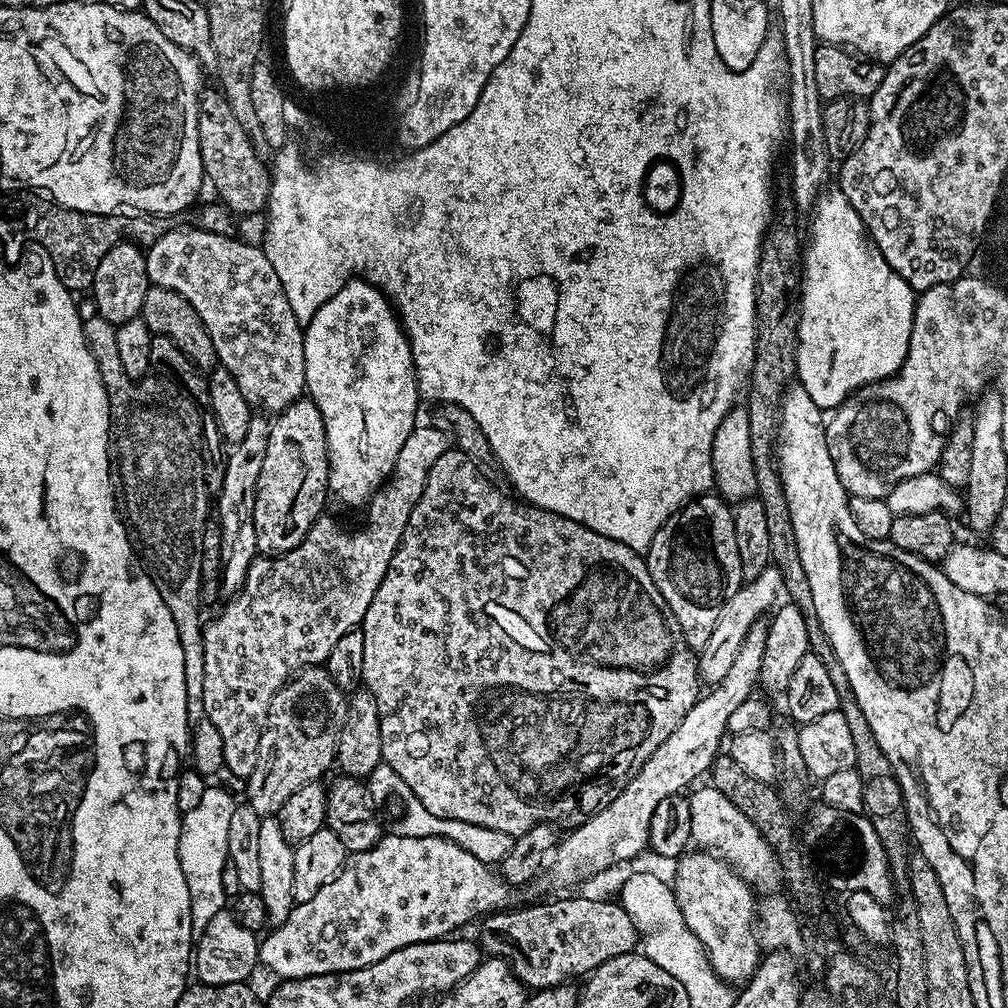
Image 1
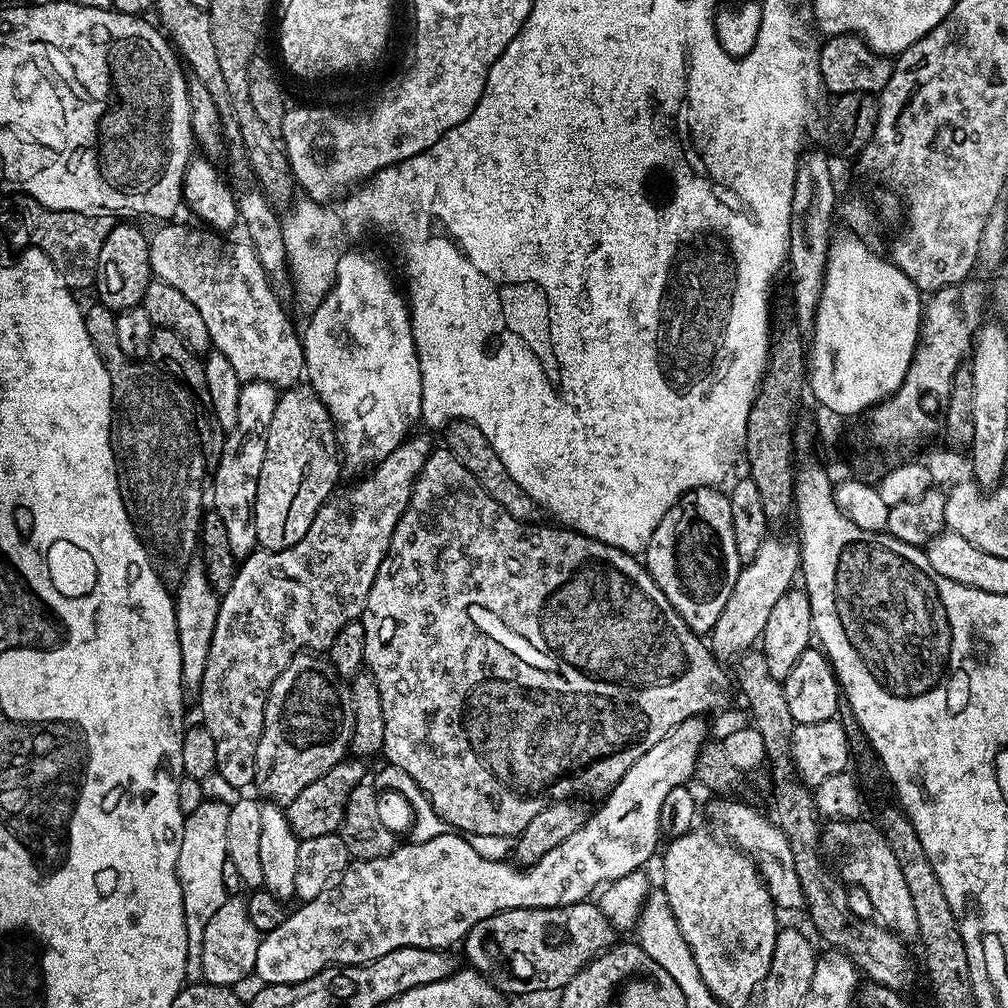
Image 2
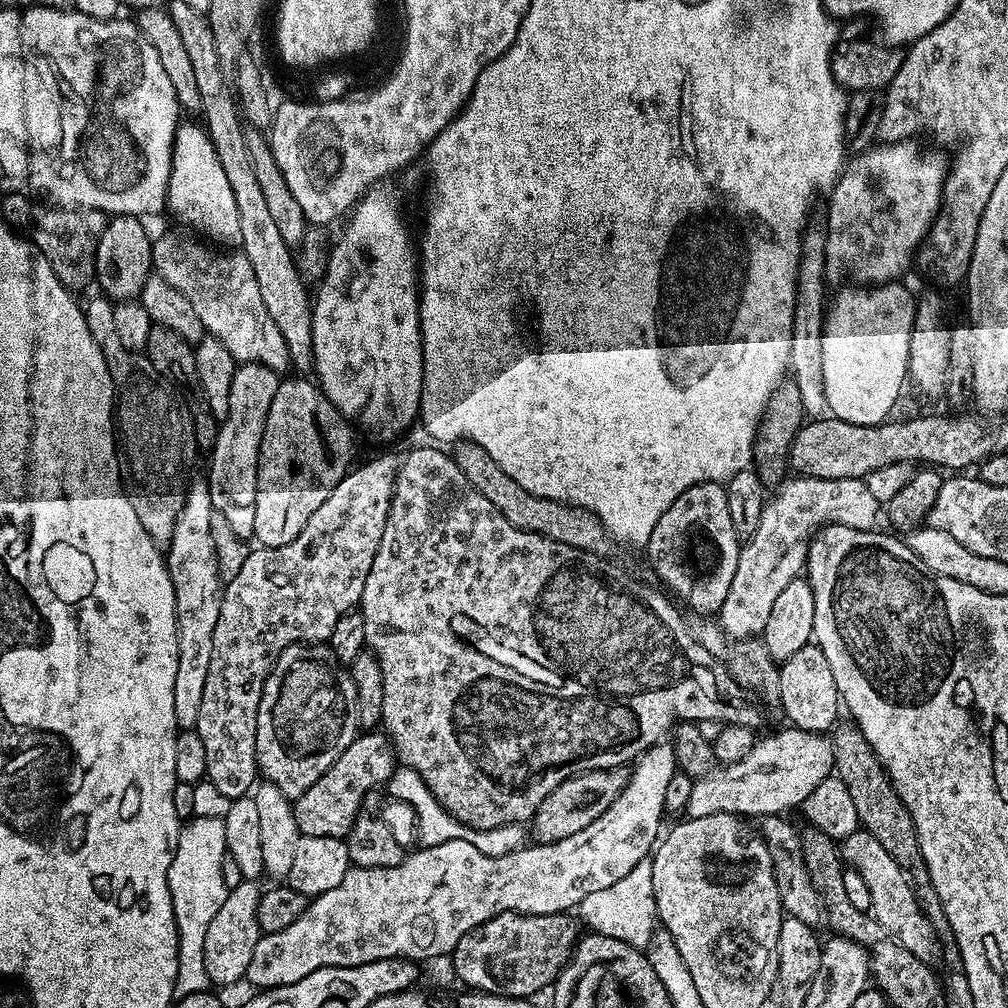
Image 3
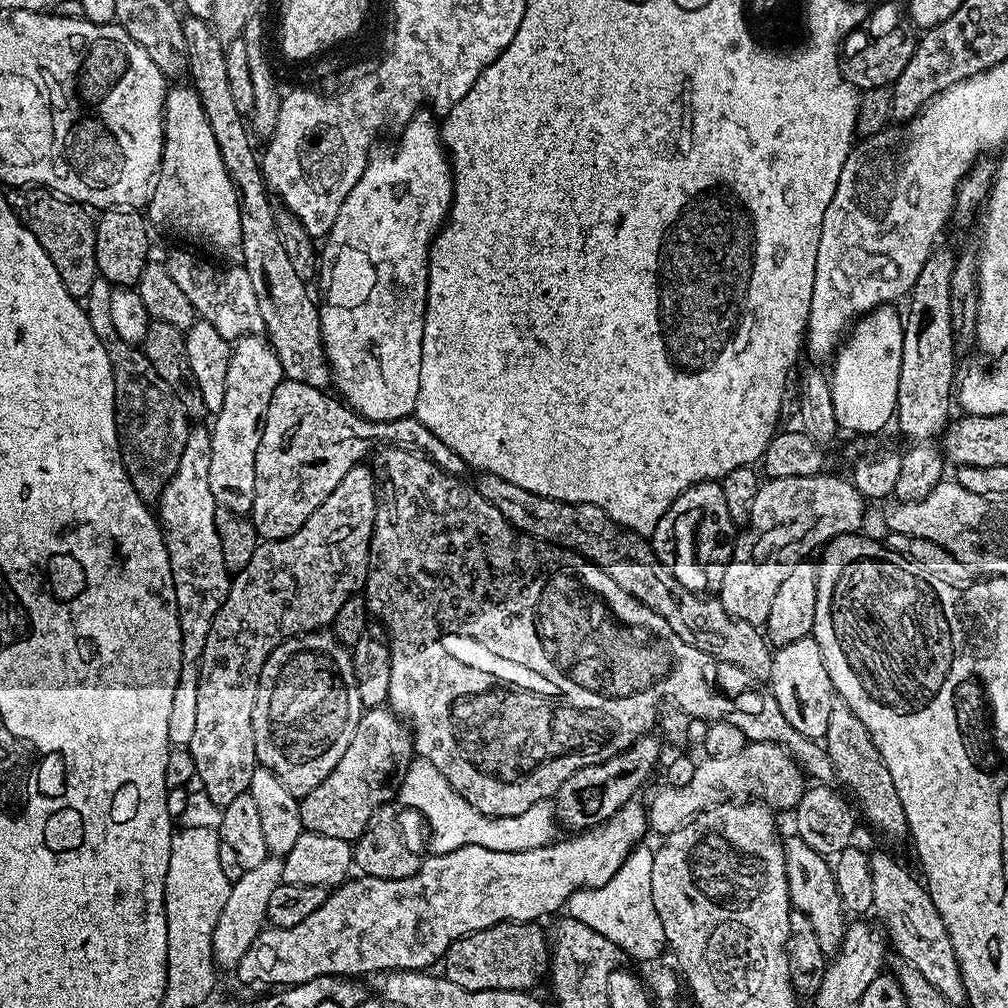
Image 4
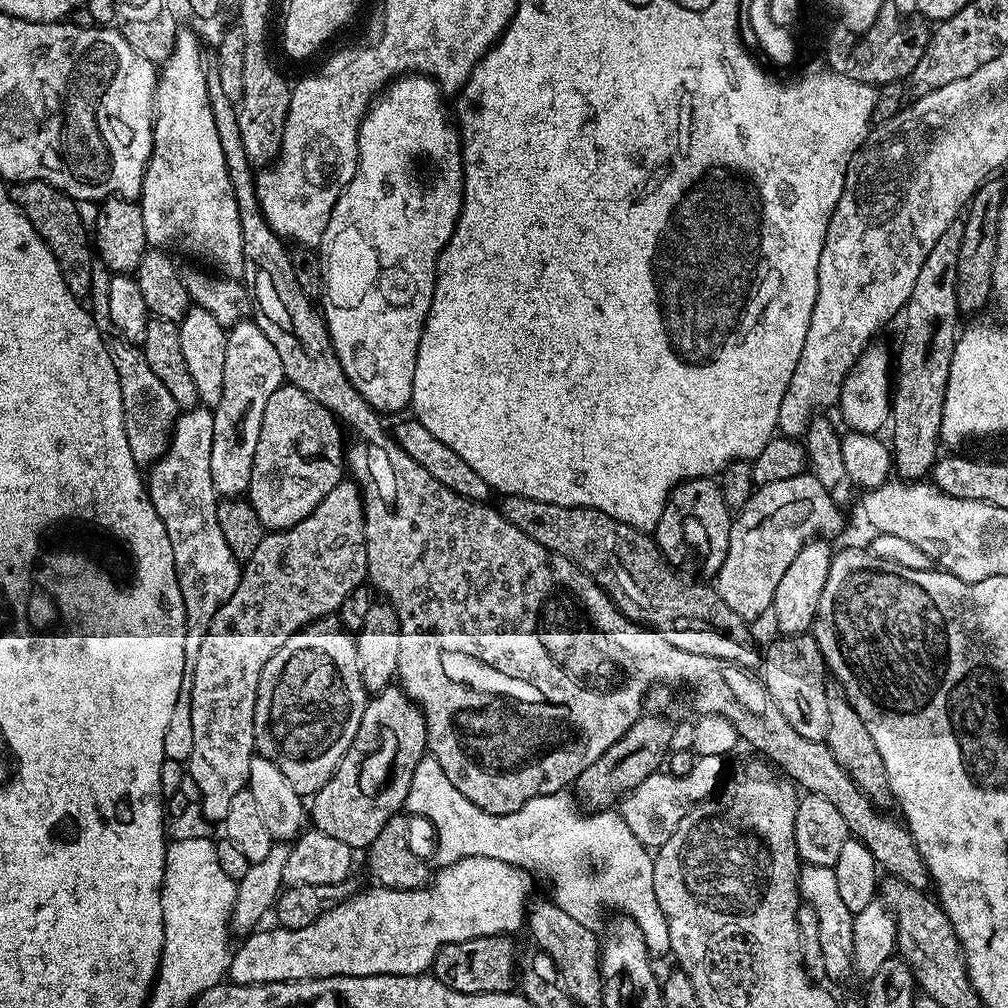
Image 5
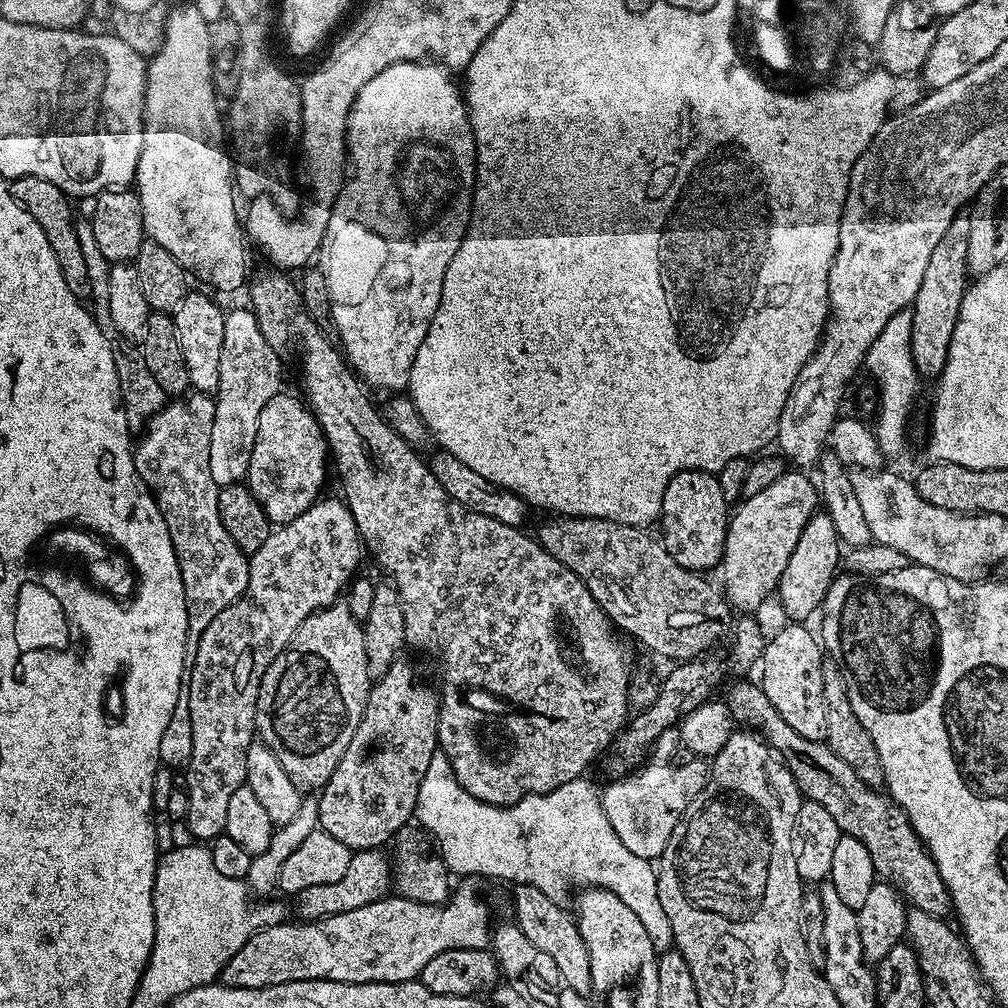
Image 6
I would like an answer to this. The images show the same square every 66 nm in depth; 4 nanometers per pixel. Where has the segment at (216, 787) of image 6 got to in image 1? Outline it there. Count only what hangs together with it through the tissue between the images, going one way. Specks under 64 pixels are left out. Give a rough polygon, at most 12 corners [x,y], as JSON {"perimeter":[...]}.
{"perimeter":[[413,428],[351,532],[321,514],[204,624],[226,772],[274,694],[363,625],[430,466]]}

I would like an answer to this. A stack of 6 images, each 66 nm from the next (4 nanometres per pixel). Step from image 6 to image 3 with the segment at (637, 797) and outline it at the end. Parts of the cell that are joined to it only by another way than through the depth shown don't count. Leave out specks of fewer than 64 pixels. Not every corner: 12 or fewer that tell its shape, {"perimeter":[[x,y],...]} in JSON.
{"perimeter":[[784,726],[697,779],[686,812],[799,809],[833,775],[827,735]]}

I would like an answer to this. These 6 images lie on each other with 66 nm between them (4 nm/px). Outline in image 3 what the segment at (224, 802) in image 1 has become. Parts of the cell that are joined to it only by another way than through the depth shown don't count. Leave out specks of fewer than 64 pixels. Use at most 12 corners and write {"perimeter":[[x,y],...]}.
{"perimeter":[[219,815],[181,827],[168,871],[176,996],[209,991],[204,943],[226,902]]}

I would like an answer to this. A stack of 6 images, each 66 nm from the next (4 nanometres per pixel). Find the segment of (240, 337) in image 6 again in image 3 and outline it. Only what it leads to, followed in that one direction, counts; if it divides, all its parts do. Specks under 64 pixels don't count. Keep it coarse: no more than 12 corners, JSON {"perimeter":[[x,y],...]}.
{"perimeter":[[240,364],[206,479],[213,512],[254,530],[258,458],[281,377]]}

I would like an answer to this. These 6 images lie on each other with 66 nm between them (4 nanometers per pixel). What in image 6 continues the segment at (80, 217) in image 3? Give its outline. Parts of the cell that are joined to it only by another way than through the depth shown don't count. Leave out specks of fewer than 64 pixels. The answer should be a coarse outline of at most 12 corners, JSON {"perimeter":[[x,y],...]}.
{"perimeter":[[31,174],[11,181],[72,297],[91,297],[73,201]]}

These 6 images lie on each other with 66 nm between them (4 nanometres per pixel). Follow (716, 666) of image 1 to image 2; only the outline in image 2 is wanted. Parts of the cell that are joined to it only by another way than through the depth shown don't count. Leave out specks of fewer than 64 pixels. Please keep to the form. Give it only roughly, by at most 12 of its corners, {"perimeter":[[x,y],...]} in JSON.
{"perimeter":[[769,535],[710,633],[732,662],[763,637],[800,572],[795,539]]}

